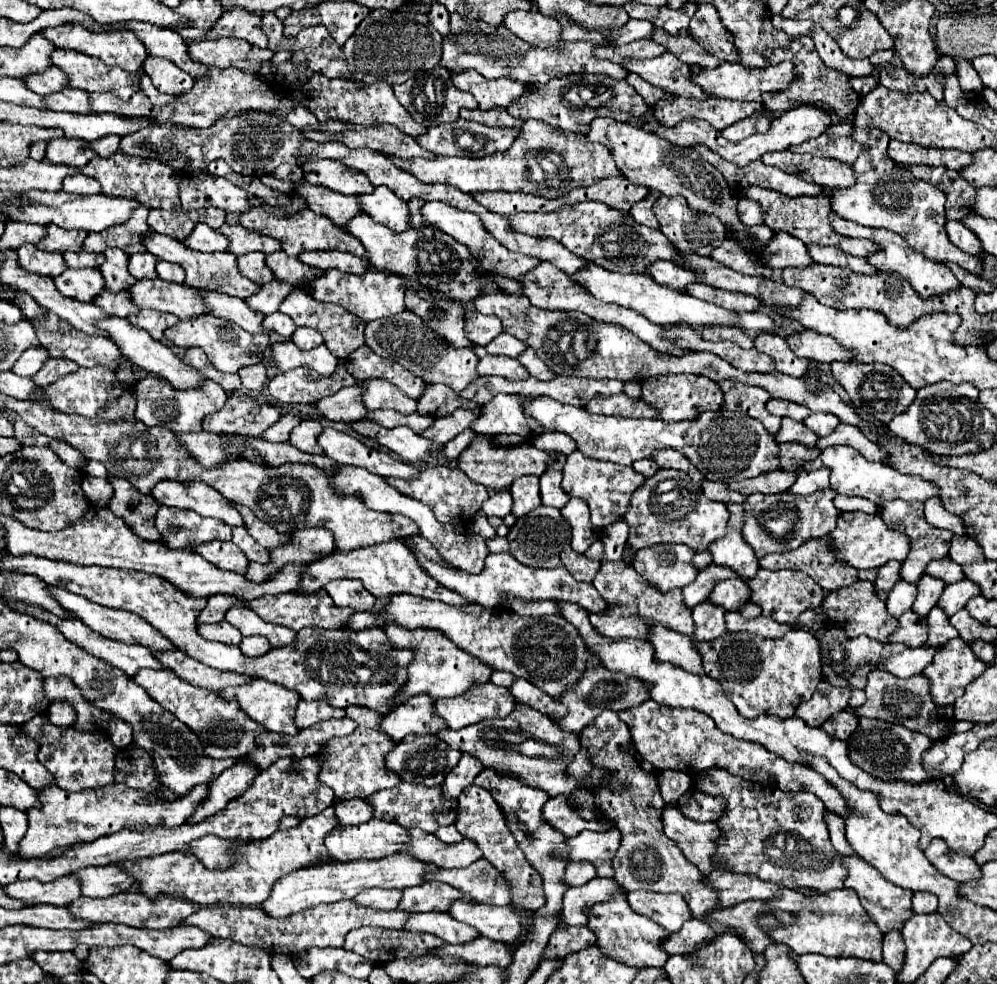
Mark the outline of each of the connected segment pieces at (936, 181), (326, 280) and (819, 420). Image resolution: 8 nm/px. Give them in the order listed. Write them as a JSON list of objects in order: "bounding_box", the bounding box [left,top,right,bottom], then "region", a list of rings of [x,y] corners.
[{"bounding_box":[909,165,975,219],"region":[[[909,165],[909,171],[917,179],[923,179],[931,183],[933,187],[941,189],[947,197],[947,219],[961,219],[969,213],[973,213],[973,199],[975,199],[975,187],[971,187],[961,173],[947,171],[941,167],[923,167],[923,165]]]},{"bounding_box":[311,269,407,321],"region":[[[329,269],[325,271],[325,275],[311,281],[311,297],[315,297],[317,301],[341,305],[363,321],[375,321],[379,317],[391,317],[395,313],[401,313],[405,309],[403,303],[405,289],[407,283],[403,277],[397,277],[393,273],[383,273],[377,269],[367,269],[363,275],[347,275],[337,269]]]},{"bounding_box":[803,413,839,437],"region":[[[811,413],[803,423],[807,425],[807,429],[817,433],[817,437],[825,437],[839,425],[839,419],[831,413]]]}]

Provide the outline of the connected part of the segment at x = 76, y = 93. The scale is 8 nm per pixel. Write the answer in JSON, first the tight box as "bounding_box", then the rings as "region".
{"bounding_box":[47,89,93,113],"region":[[[63,89],[61,93],[53,93],[47,99],[47,109],[53,111],[69,111],[69,113],[93,113],[89,93],[83,89]]]}

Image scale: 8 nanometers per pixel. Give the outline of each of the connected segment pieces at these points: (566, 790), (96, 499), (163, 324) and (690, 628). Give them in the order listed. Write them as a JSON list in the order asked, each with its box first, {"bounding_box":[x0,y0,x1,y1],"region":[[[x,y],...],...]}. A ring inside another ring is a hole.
[{"bounding_box":[443,703,579,797],"region":[[[517,703],[513,713],[503,717],[503,719],[483,719],[475,725],[463,727],[459,731],[451,731],[447,729],[447,739],[443,739],[443,743],[449,749],[457,749],[461,753],[469,753],[471,757],[479,759],[487,769],[495,769],[501,775],[509,775],[515,777],[531,787],[543,789],[545,793],[549,793],[551,797],[555,795],[569,795],[573,789],[577,789],[575,781],[569,779],[565,775],[567,763],[571,763],[571,757],[579,751],[579,737],[573,733],[563,733],[553,721],[551,717],[539,713],[537,709]],[[525,739],[537,739],[541,743],[553,745],[561,755],[555,759],[547,759],[547,757],[527,757],[519,753],[519,745]]]},{"bounding_box":[83,477,113,507],"region":[[[85,477],[83,479],[83,493],[87,501],[91,501],[97,507],[107,507],[113,497],[113,485],[109,477]]]},{"bounding_box":[127,309,179,341],"region":[[[141,309],[139,313],[129,315],[127,319],[129,319],[135,327],[145,329],[155,341],[161,341],[163,331],[179,321],[179,319],[173,317],[173,315],[167,315],[167,313],[155,313],[155,311],[151,311],[151,309]]]},{"bounding_box":[589,561,695,639],"region":[[[623,561],[603,563],[599,573],[593,579],[595,589],[609,601],[609,609],[605,613],[593,613],[589,615],[589,621],[593,629],[607,637],[607,639],[627,639],[637,637],[645,639],[647,631],[653,623],[661,623],[673,631],[679,631],[683,635],[693,635],[695,625],[691,619],[691,609],[685,607],[681,589],[673,589],[669,593],[659,593],[655,587],[651,587],[631,565],[625,565]]]}]

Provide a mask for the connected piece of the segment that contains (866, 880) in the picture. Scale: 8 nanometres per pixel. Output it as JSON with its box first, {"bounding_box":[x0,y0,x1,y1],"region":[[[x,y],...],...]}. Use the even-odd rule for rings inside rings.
{"bounding_box":[843,855,913,931],"region":[[[845,855],[843,857],[843,867],[847,869],[847,879],[845,879],[845,887],[851,887],[857,891],[859,899],[867,899],[861,901],[863,907],[867,909],[867,913],[875,919],[875,923],[879,925],[881,931],[889,931],[889,929],[901,929],[903,923],[913,915],[911,911],[911,897],[913,891],[911,889],[903,889],[897,887],[895,883],[887,881],[875,867],[871,867],[867,861],[863,861],[857,855]]]}

